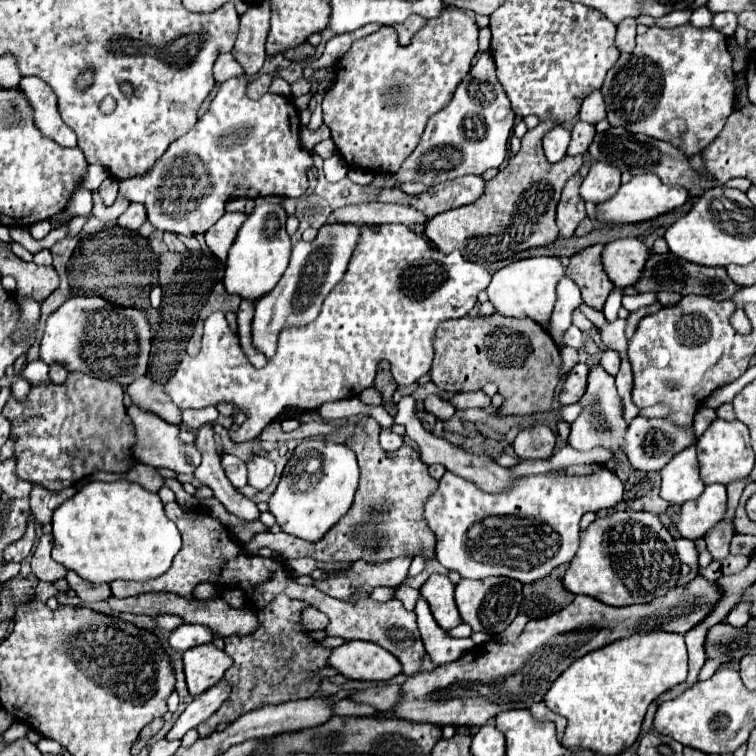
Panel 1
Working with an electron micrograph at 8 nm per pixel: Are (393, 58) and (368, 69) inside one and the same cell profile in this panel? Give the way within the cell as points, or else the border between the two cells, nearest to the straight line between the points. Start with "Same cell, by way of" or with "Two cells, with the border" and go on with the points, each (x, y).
Same cell, by way of (380, 60)

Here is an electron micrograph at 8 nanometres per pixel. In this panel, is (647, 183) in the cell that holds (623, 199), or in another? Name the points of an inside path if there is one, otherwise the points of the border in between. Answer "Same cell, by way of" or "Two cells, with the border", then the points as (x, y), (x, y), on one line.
Same cell, by way of (637, 192)

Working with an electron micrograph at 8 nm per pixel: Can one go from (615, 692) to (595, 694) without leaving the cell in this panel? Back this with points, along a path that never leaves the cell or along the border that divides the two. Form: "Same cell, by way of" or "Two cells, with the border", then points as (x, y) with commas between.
Same cell, by way of (605, 688)

